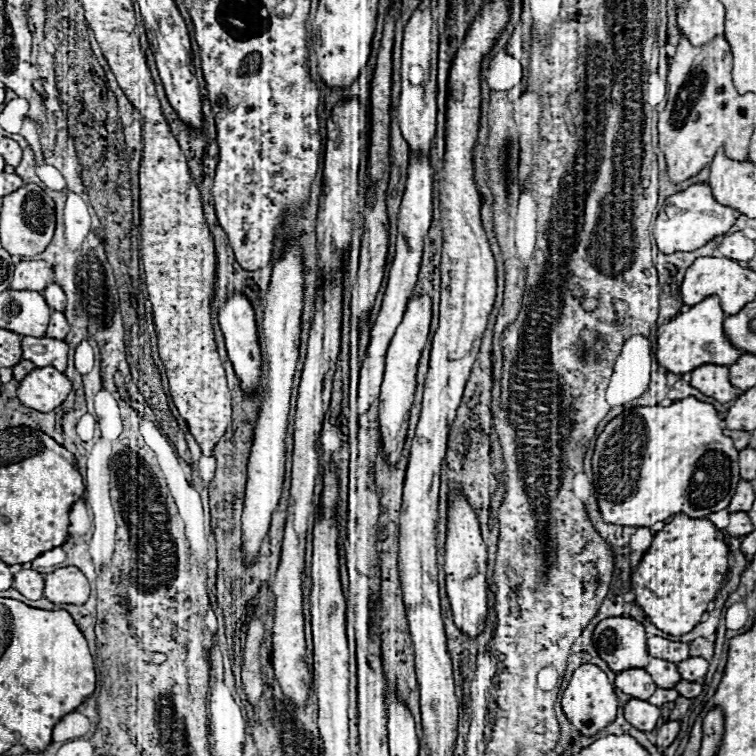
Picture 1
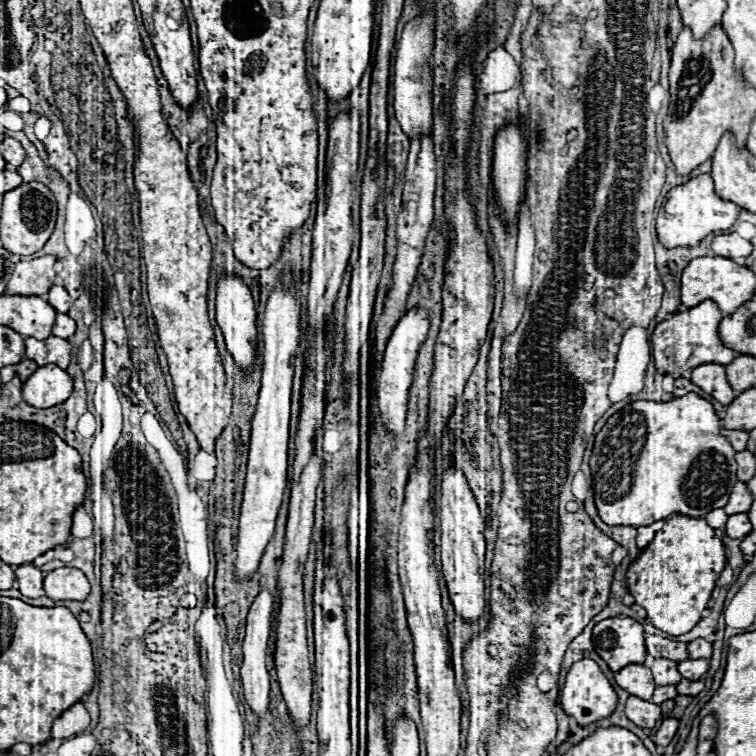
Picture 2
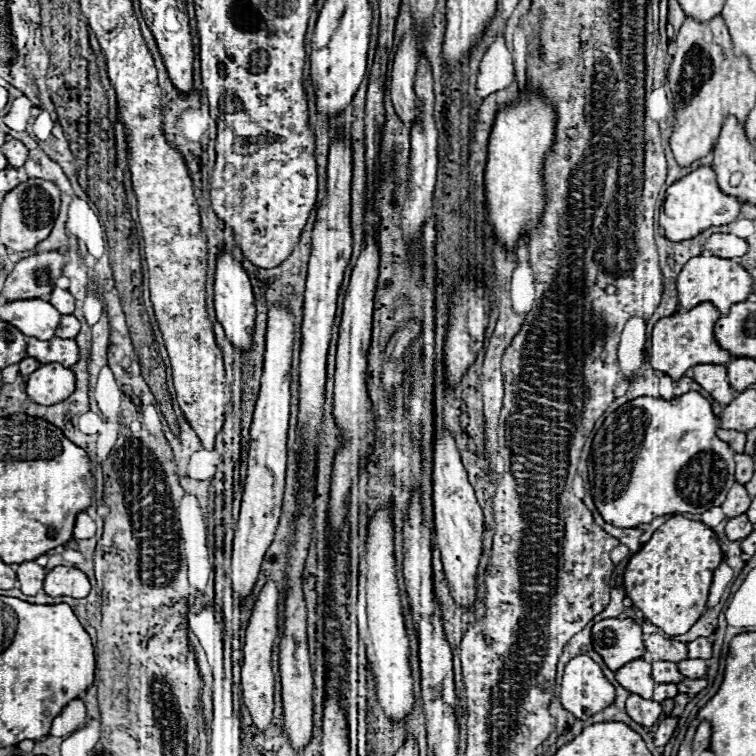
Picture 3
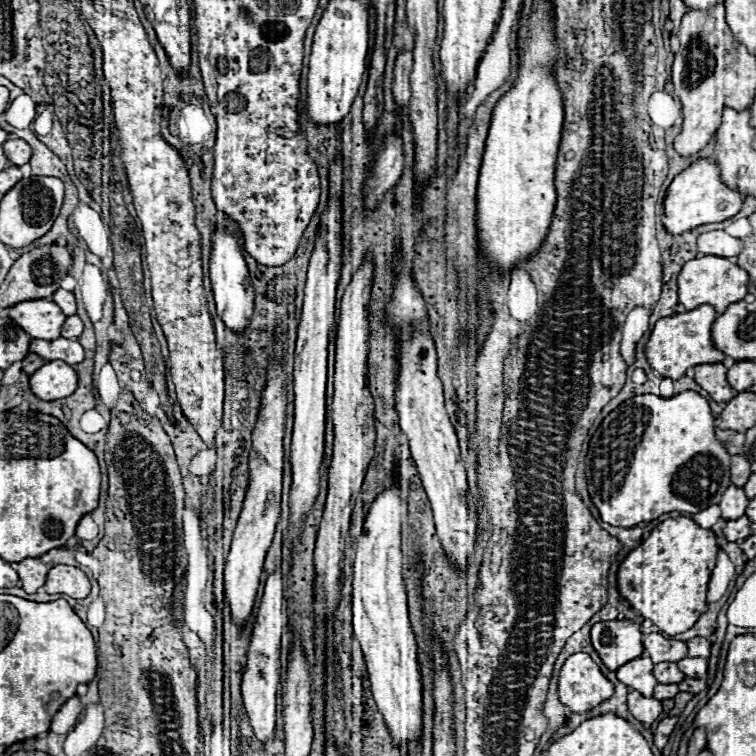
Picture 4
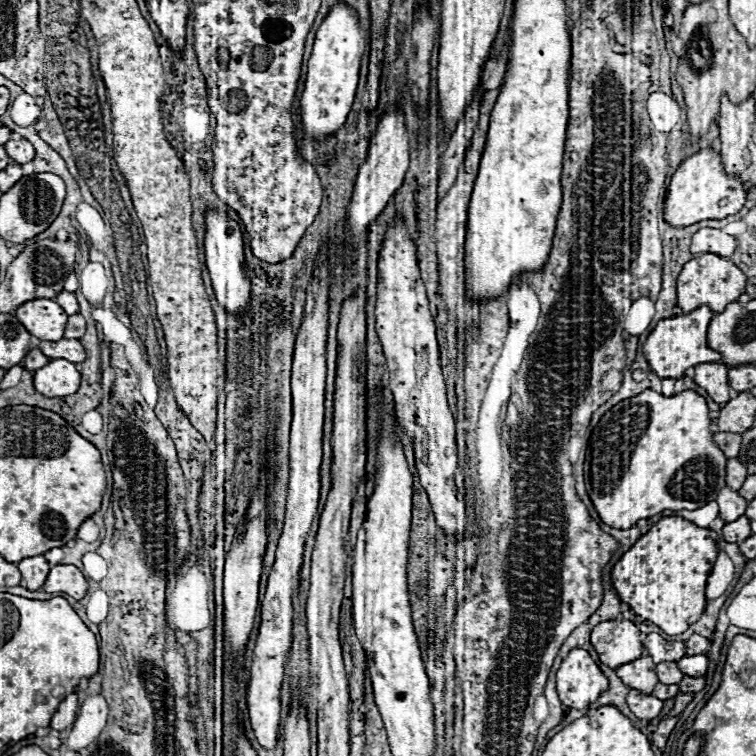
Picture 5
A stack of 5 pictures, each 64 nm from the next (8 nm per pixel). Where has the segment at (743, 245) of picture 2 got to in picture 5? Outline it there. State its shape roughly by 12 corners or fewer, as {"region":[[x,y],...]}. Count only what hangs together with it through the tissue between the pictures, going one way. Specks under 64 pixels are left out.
{"region":[[716,228],[692,236],[692,254],[730,256],[736,240]]}

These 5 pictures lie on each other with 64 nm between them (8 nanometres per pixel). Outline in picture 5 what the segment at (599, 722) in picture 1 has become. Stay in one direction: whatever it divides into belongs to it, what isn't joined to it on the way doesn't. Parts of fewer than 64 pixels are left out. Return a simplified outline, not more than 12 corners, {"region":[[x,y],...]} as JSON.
{"region":[[582,648],[570,650],[556,672],[558,696],[586,708],[608,678]]}

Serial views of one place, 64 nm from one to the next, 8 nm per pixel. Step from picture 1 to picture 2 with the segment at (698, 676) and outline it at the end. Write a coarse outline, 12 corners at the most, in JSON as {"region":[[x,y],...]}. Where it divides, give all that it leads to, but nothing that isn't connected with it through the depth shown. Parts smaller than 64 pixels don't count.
{"region":[[704,658],[678,662],[678,670],[688,680],[700,680],[708,672]]}

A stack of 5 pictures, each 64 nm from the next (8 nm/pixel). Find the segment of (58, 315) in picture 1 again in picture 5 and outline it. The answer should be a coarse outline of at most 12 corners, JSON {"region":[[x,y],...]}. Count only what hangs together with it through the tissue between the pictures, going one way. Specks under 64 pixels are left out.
{"region":[[80,314],[68,318],[64,336],[82,338],[86,320]]}

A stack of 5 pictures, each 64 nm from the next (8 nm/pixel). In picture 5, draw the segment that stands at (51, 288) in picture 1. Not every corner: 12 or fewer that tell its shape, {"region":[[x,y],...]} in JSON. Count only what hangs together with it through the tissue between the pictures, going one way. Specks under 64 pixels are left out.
{"region":[[66,290],[56,296],[56,302],[66,314],[78,312],[74,292]]}

